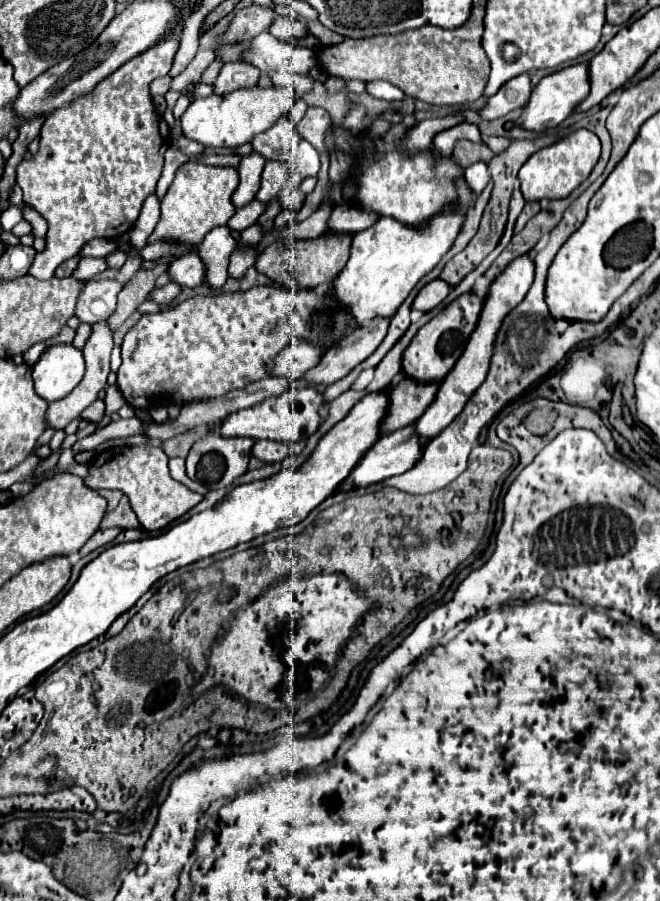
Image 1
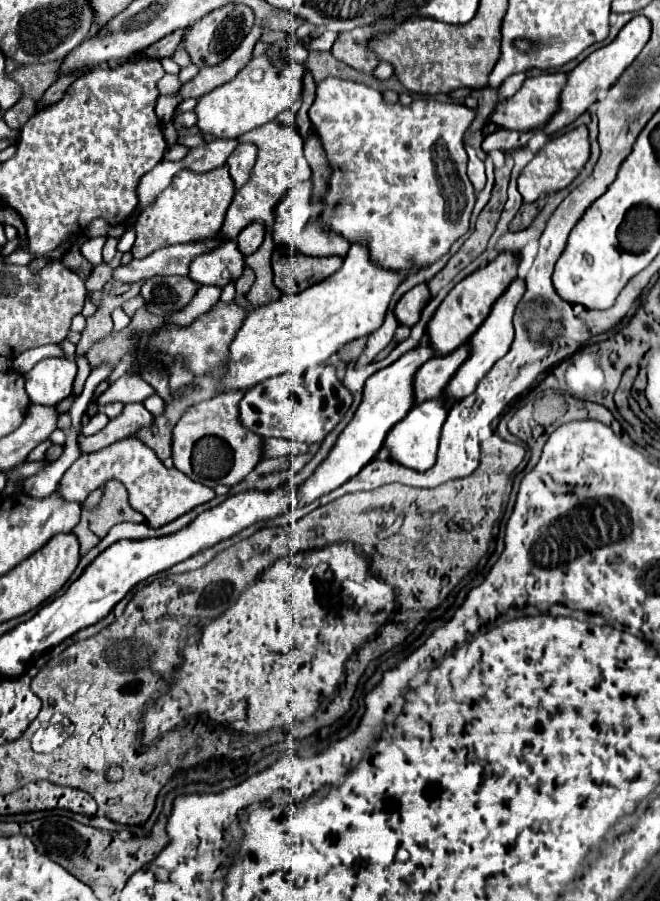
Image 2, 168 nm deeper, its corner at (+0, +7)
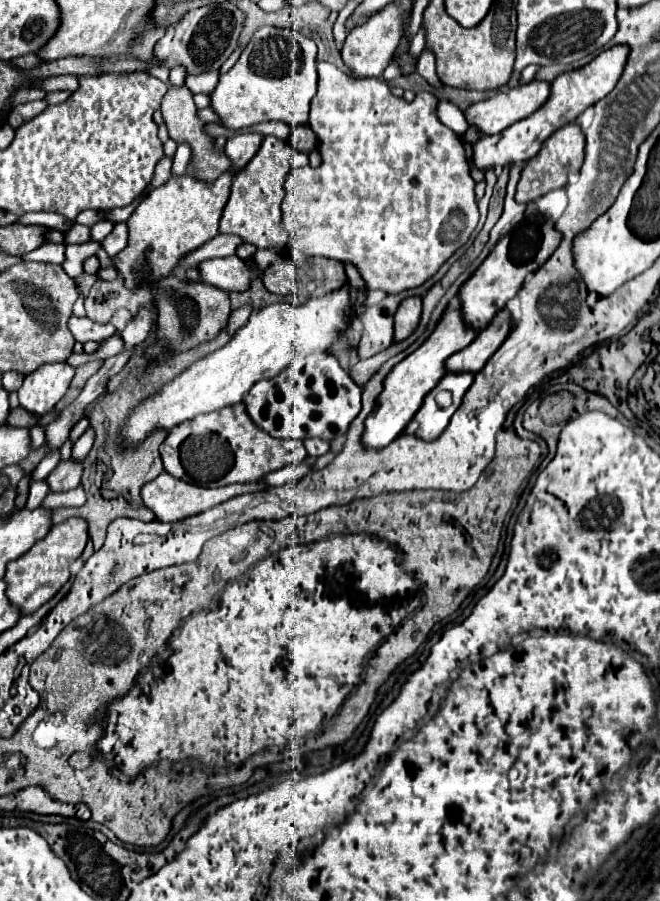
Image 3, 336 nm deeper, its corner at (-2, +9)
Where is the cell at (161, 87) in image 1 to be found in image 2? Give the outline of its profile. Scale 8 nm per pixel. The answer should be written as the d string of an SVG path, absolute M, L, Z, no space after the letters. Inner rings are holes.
M166 74L166 76L158 82L158 90L160 90L162 96L174 96L174 94L180 92L180 88L182 88L182 82L180 82L178 76L174 76L174 74Z

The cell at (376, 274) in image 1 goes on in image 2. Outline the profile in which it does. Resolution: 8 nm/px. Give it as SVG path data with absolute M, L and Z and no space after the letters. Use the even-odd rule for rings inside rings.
M352 244L338 272L304 292L284 294L280 300L260 306L244 318L230 344L230 360L218 392L248 390L266 378L324 364L348 342L380 328L390 298L404 276L406 272L390 272L372 264L368 248Z

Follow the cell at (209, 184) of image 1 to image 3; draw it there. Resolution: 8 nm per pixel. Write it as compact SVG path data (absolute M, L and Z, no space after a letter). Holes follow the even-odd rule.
M220 174L214 182L204 182L196 176L172 176L164 186L152 190L134 214L128 218L130 238L128 246L114 258L114 266L126 282L126 288L134 290L138 284L152 284L162 276L172 274L178 260L196 250L218 234L218 222L228 202L232 186L232 174Z

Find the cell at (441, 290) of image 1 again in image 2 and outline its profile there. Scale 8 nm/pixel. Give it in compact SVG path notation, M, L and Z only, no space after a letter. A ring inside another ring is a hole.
M420 284L420 286L414 286L412 290L408 290L394 308L398 324L412 328L412 324L416 324L416 320L420 318L422 308L428 304L428 300L430 300L430 292L428 292L426 284Z

